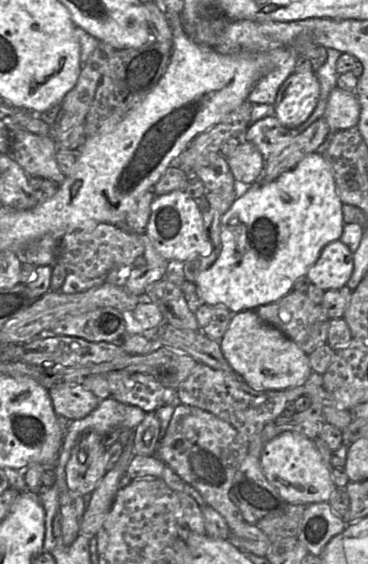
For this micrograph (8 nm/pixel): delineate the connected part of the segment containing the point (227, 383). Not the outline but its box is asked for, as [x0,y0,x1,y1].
[178,363,323,442]

